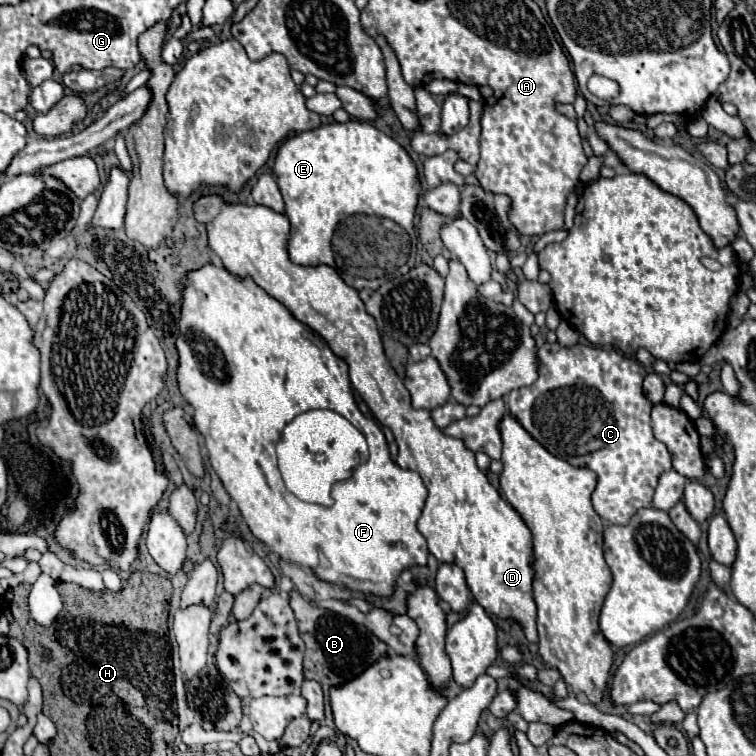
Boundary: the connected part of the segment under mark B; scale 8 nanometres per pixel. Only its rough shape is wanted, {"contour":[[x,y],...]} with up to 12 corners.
{"contour":[[289,604],[307,646],[305,678],[351,680],[387,654],[363,624],[313,606]]}

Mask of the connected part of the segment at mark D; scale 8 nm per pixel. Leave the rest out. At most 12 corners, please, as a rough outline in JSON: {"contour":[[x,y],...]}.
{"contour":[[201,194],[193,216],[335,354],[429,496],[429,552],[537,644],[521,514],[389,366],[355,288],[287,256],[289,218]]}

